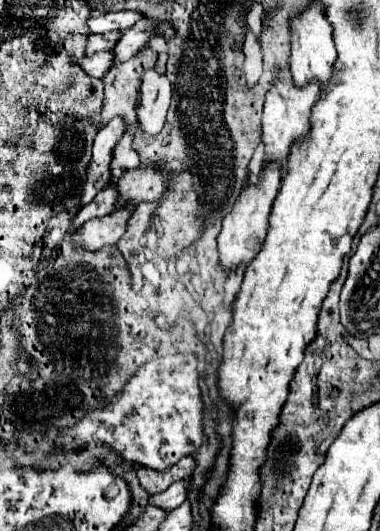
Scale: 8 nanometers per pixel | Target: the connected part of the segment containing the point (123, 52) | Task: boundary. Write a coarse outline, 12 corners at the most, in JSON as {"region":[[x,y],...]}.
{"region":[[138,19],[112,49],[114,63],[132,59],[154,35],[170,39],[170,25]]}

